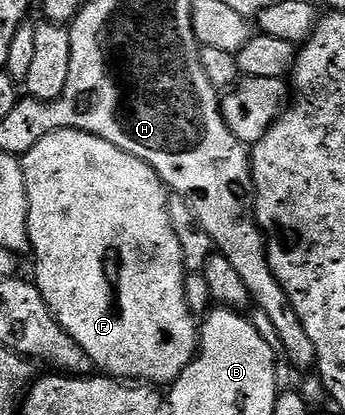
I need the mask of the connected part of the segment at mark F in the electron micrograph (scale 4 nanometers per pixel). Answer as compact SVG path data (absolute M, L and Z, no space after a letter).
M65 128L56 130L32 150L28 150L21 157L22 169L24 170L24 182L26 183L26 197L28 198L28 234L30 235L29 251L34 252L34 276L33 283L37 284L48 310L76 338L76 342L84 354L88 354L91 365L99 373L113 376L120 380L133 380L135 382L149 382L155 386L169 386L191 361L198 352L198 338L200 335L200 324L196 317L188 310L188 302L184 294L186 277L188 275L184 266L184 258L180 250L180 238L176 238L176 230L172 230L172 218L170 217L170 196L168 189L162 180L140 158L112 146L112 142L104 142L104 138L93 136L80 130Z

